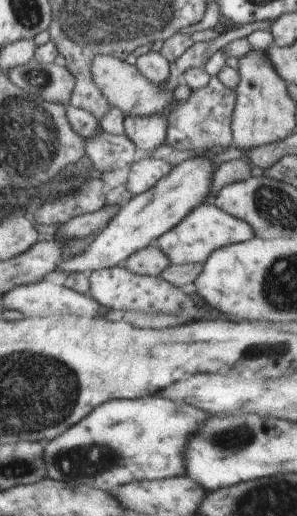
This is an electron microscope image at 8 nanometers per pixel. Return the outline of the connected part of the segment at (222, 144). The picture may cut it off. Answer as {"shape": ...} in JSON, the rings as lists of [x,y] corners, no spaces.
{"shape":[[[210,76],[207,87],[191,91],[189,99],[179,104],[168,115],[166,141],[178,149],[213,149],[223,151],[234,144],[232,135],[233,114],[237,102],[237,91],[224,83],[218,76]]]}

